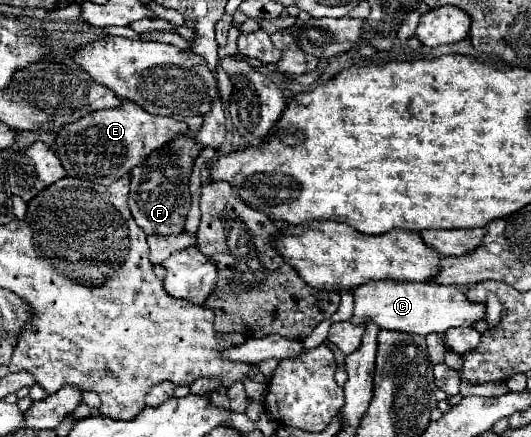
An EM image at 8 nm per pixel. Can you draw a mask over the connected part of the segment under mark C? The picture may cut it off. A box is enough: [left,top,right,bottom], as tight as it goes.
[352,281,486,333]

